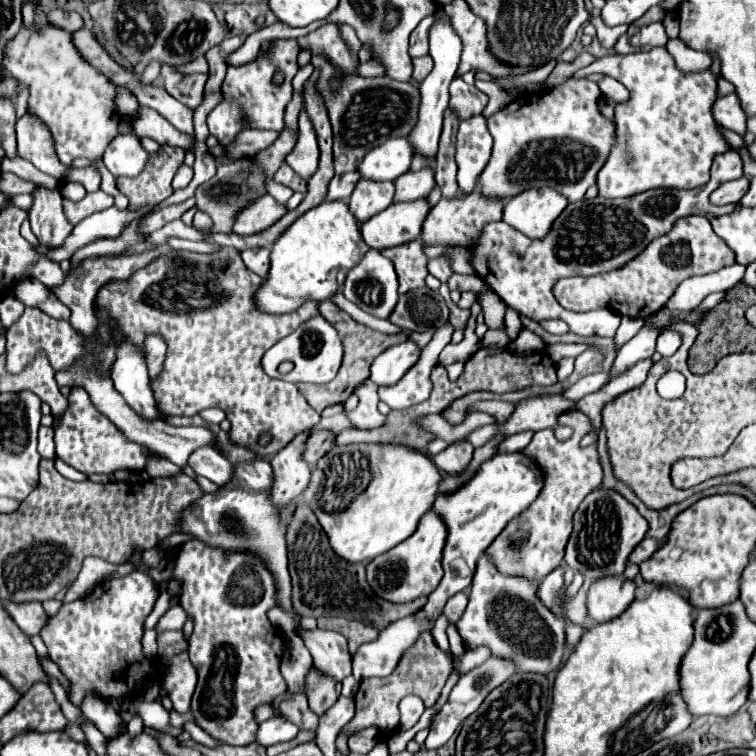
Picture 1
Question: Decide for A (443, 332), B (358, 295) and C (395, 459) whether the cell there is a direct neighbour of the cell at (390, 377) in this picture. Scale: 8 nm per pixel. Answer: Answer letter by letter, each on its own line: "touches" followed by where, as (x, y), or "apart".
A: touches (404, 373)
B: apart
C: apart

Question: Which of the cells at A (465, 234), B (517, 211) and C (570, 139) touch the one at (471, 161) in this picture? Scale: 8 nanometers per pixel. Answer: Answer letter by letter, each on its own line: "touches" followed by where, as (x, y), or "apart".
A: touches (467, 192)
B: apart
C: touches (490, 151)

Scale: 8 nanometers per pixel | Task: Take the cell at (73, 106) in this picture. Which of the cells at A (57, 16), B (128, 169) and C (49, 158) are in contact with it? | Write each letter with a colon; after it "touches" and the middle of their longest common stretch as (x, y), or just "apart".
A: touches (56, 25)
B: touches (114, 138)
C: touches (52, 137)

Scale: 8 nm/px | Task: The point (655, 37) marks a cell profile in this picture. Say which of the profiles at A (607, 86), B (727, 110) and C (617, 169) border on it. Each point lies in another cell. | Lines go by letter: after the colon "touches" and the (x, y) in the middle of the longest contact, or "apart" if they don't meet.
A: apart
B: apart
C: touches (638, 51)

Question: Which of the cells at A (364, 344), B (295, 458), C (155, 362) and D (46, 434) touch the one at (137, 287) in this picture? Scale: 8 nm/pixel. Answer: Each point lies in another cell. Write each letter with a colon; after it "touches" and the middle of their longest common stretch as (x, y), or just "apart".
A: touches (305, 399)
B: touches (290, 441)
C: touches (164, 355)
D: apart

